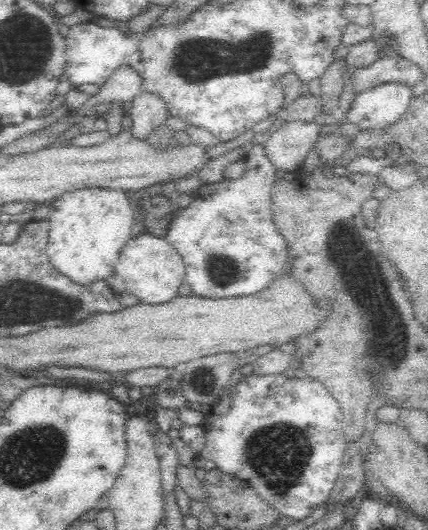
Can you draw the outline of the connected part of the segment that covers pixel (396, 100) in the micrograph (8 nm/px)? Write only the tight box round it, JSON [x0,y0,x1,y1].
[341,83,412,130]

